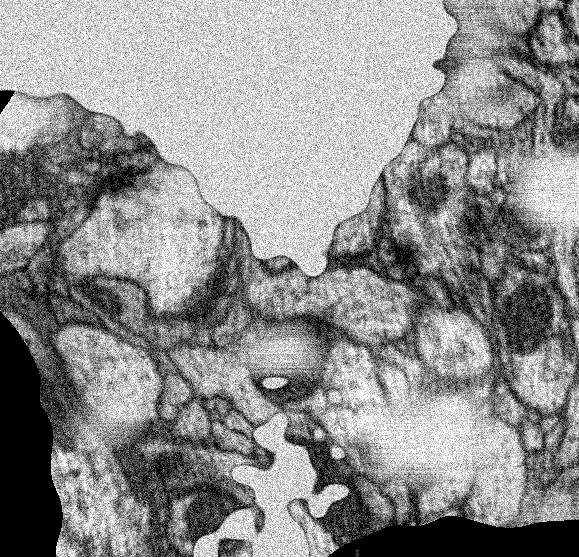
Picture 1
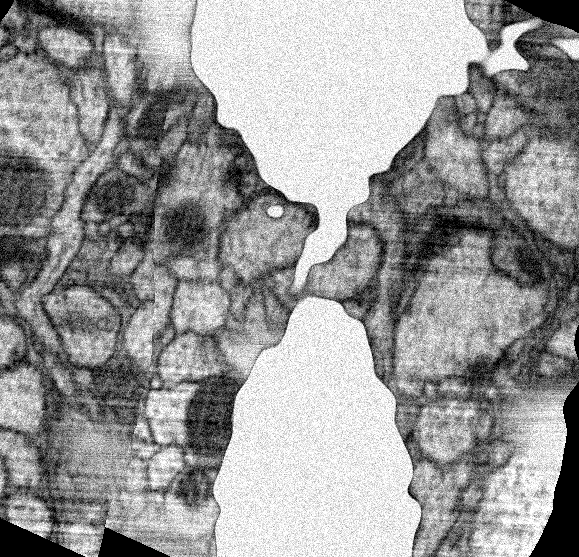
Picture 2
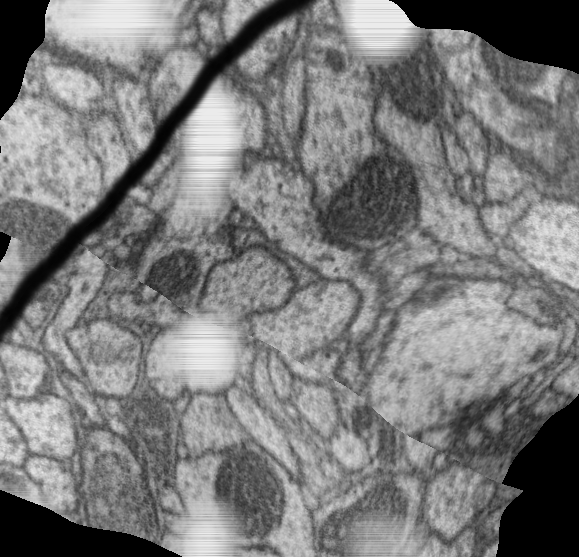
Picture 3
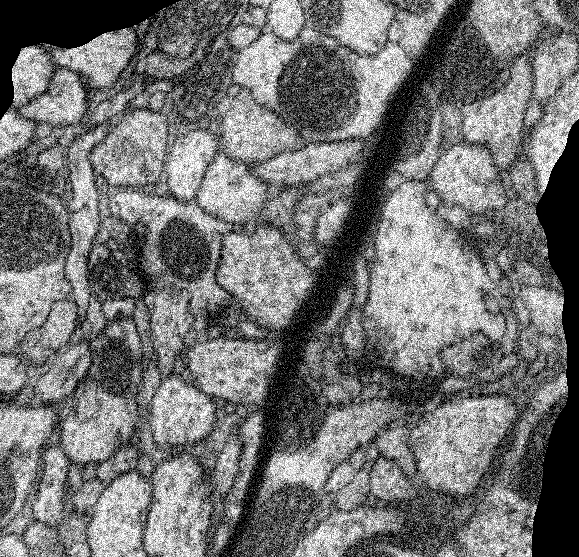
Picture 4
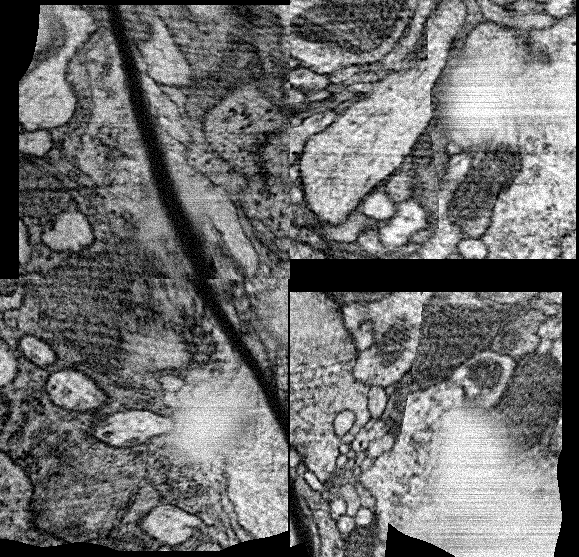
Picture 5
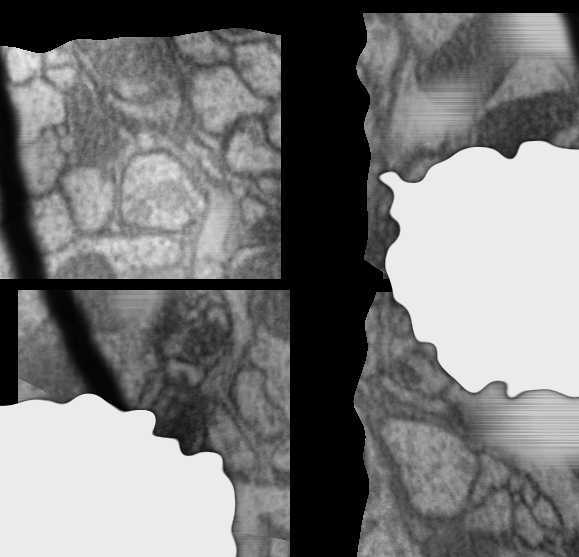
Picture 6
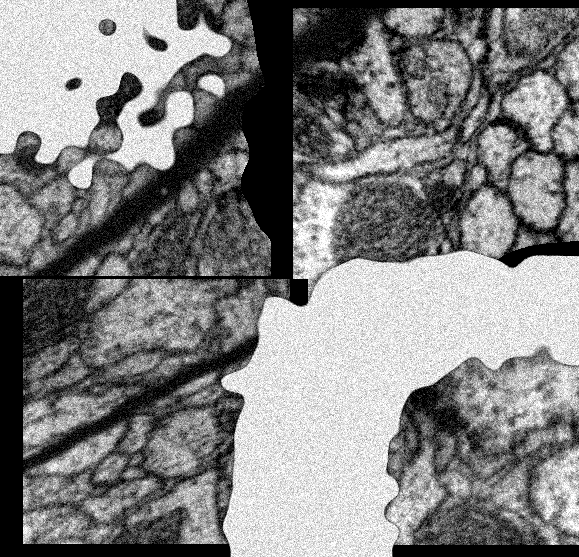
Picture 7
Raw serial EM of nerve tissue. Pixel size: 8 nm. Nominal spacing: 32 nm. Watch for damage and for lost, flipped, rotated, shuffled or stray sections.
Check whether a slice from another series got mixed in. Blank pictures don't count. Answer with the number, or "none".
5

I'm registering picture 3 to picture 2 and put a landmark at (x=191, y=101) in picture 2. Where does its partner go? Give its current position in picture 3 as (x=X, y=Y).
(x=177, y=151)

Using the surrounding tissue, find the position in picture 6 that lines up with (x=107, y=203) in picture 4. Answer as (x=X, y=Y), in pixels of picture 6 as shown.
(x=180, y=250)

